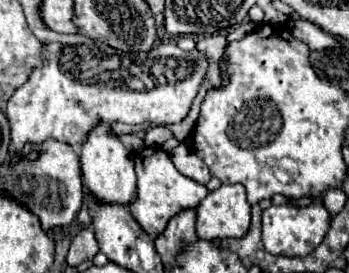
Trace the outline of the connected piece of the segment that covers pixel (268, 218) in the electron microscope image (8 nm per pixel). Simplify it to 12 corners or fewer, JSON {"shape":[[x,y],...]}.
{"shape":[[272,205],[262,214],[270,255],[306,257],[332,217],[324,207]]}

